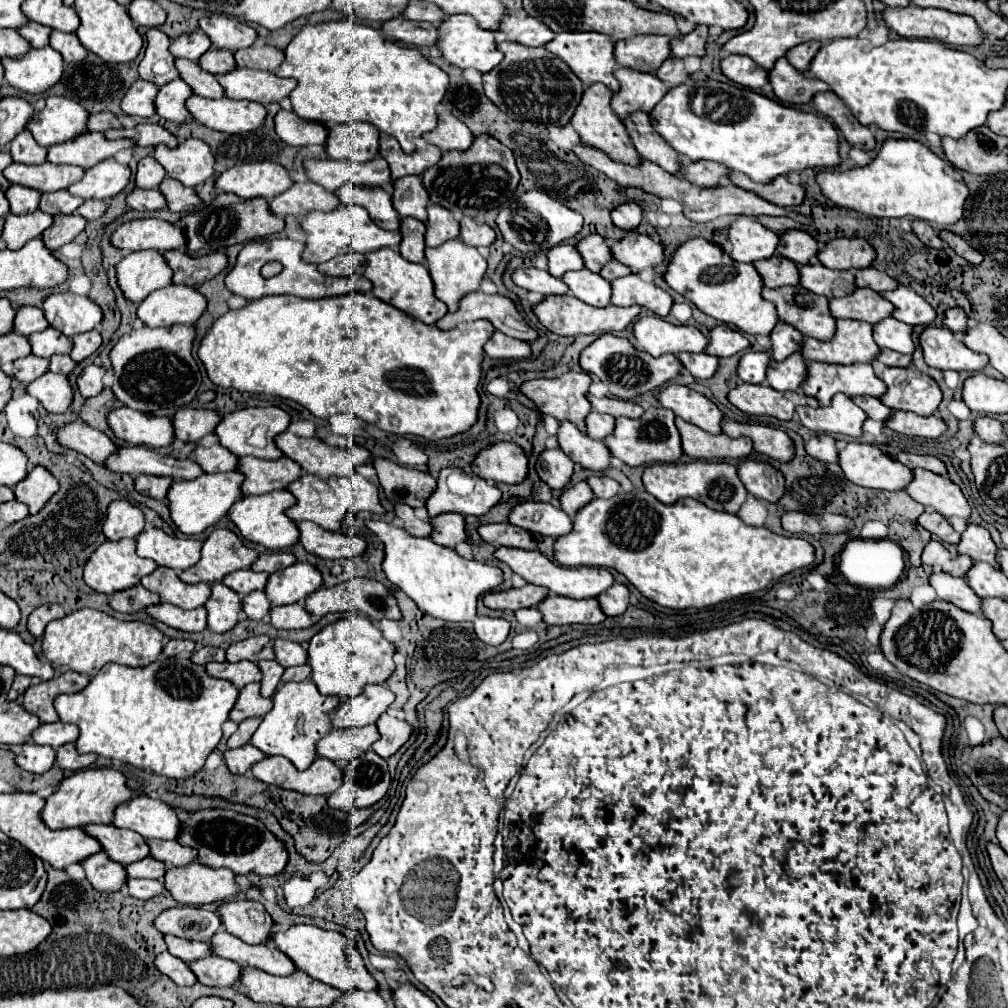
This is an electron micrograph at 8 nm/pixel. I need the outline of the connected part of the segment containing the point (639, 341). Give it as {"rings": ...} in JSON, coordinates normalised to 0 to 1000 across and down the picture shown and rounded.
{"rings":[[[637,314],[629,322],[629,344],[647,354],[657,350],[696,350],[702,336],[687,322],[667,322],[655,314]]]}

